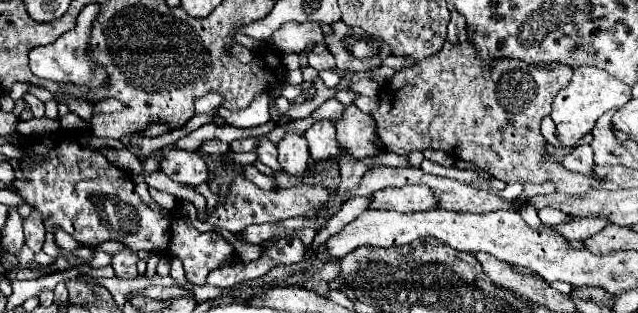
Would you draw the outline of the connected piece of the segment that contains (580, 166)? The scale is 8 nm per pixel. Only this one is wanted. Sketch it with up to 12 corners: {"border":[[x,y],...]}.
{"border":[[592,147],[566,155],[568,169],[592,175]]}

